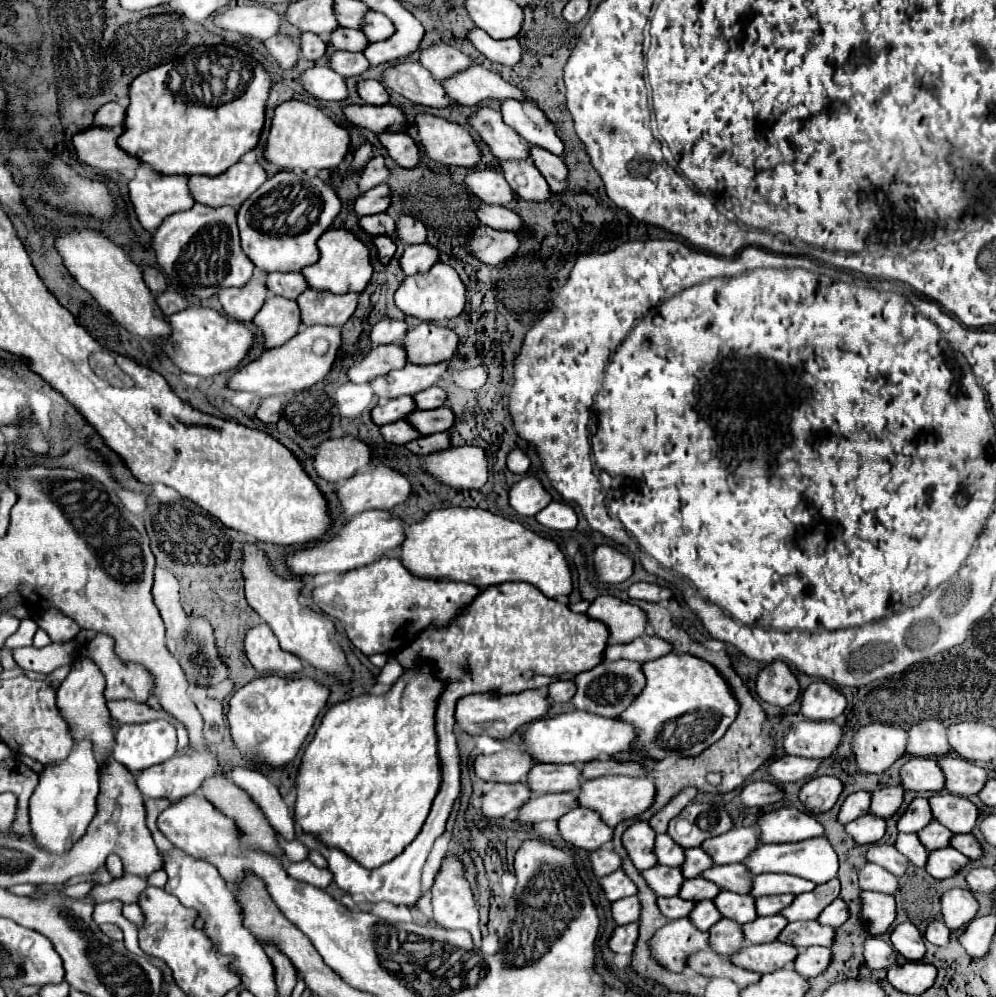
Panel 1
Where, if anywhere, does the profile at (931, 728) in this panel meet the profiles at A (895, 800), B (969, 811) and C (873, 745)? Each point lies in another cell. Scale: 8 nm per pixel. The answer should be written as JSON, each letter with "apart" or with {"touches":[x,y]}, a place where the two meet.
{"A":"apart","B":"apart","C":{"touches":[907,740]}}

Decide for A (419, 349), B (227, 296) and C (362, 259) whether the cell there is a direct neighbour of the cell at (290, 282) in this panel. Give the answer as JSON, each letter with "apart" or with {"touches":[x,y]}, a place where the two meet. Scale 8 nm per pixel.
{"A":"apart","B":{"touches":[266,285]},"C":{"touches":[305,278]}}

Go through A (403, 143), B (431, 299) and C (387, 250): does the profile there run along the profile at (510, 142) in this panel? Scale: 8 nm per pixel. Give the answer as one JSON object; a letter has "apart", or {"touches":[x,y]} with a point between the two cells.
{"A":"apart","B":"apart","C":"apart"}

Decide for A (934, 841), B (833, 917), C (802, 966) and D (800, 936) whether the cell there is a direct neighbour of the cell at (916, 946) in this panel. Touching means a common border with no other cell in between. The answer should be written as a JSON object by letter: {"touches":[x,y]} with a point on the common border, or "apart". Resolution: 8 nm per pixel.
{"A":"apart","B":"apart","C":"apart","D":"apart"}

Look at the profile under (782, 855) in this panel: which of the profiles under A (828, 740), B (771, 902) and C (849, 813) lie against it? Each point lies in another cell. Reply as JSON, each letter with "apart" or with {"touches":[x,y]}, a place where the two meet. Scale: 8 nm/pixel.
{"A":"apart","B":"apart","C":"apart"}

